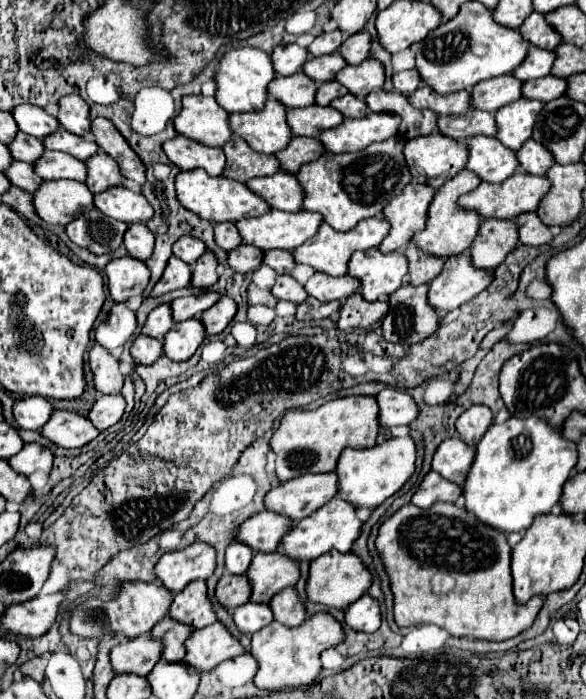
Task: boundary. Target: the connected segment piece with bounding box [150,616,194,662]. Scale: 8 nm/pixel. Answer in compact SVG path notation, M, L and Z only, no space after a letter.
M166 616L166 618L162 618L152 628L150 634L164 642L164 652L162 652L164 660L168 660L168 662L180 662L186 656L184 642L190 638L192 632L194 632L194 626L178 622L178 620L170 620Z

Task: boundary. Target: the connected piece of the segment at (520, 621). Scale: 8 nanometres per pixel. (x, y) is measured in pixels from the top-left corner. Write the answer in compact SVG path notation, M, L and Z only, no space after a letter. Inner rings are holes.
M438 502L428 510L420 510L414 504L402 506L380 526L376 548L392 582L394 618L398 626L436 624L448 630L450 636L502 642L528 630L546 600L546 596L532 596L526 604L518 604L514 600L510 574L510 544L506 540L506 534L488 524L482 524L466 508L456 504ZM438 574L448 574L454 580L450 588L434 588L434 578Z

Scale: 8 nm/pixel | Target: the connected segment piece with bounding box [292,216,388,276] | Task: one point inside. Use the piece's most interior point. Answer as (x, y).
(328, 251)

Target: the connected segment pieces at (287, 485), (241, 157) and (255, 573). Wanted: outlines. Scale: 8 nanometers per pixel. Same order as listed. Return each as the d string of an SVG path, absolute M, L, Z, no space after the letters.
M330 472L330 474L304 474L300 478L282 482L280 486L272 488L266 494L266 508L274 510L278 514L290 516L294 522L310 516L312 512L316 512L318 508L322 508L328 500L332 500L338 494L338 474Z
M232 138L222 146L226 154L226 168L222 176L238 180L238 182L248 182L250 178L256 176L272 176L280 170L280 164L276 164L276 156L268 154L258 154L252 152L252 148L244 146L240 140Z
M258 552L250 564L246 576L252 582L252 602L270 602L272 596L288 586L294 586L300 578L300 566L294 558L280 552Z

